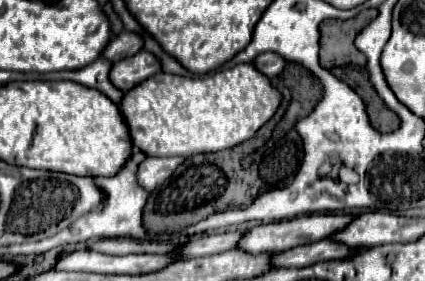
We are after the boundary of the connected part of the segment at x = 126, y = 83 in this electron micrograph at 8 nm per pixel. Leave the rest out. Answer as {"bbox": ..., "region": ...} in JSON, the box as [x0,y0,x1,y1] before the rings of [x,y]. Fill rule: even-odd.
{"bbox":[108,50,160,92],"region":[[[140,50],[138,54],[134,54],[130,58],[114,62],[108,78],[118,90],[126,92],[156,72],[160,72],[160,62],[156,60],[156,56]]]}

